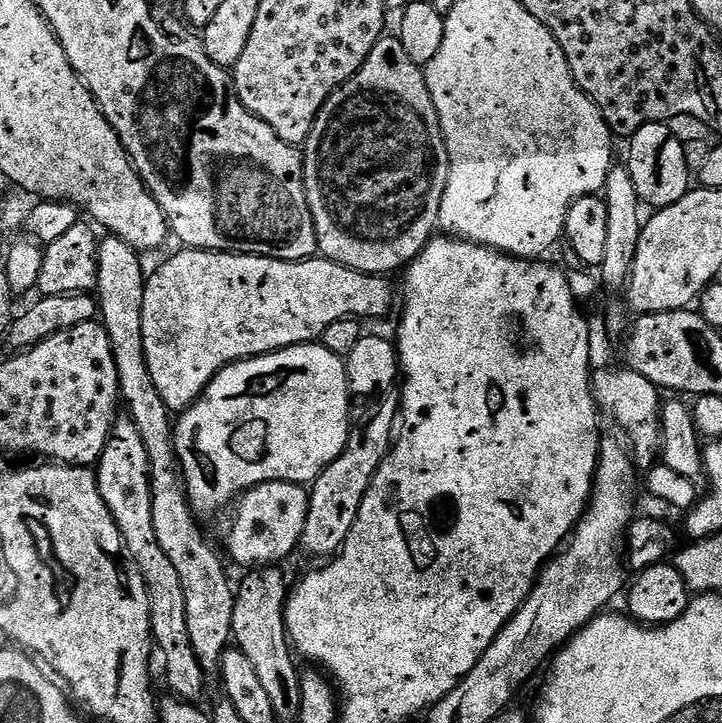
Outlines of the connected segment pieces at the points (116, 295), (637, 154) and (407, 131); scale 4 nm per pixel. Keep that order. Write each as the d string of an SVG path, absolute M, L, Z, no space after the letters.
M108 234L99 241L98 282L94 293L98 301L98 320L110 338L114 366L118 366L121 401L126 405L127 415L132 417L134 426L138 426L138 434L142 434L142 446L146 446L146 458L150 462L150 511L154 518L154 535L158 538L158 546L162 546L170 562L174 562L174 571L182 582L182 594L186 594L186 626L190 626L190 642L194 642L194 654L198 654L205 677L212 678L219 673L222 654L233 643L231 622L236 593L215 546L204 537L201 521L192 510L176 453L174 416L168 411L166 402L162 402L154 378L150 378L146 342L142 338L146 271L140 260L143 260L141 253L122 242L122 238Z
M667 123L647 124L642 126L627 141L628 161L626 167L630 178L634 178L634 190L638 190L641 201L649 204L649 209L659 210L666 206L674 206L690 190L690 173L687 170L686 156L682 142L670 134Z
M385 35L370 50L370 58L362 62L362 66L342 85L333 96L325 102L307 140L302 145L304 158L304 185L306 186L306 202L310 206L310 214L314 218L316 231L316 247L319 255L335 264L352 268L356 272L373 274L399 273L401 269L412 263L422 249L433 239L440 222L442 194L448 181L448 151L442 134L442 126L438 118L438 110L434 106L434 98L430 98L430 90L426 86L424 68L414 63L410 54L406 54L402 42L395 35Z

